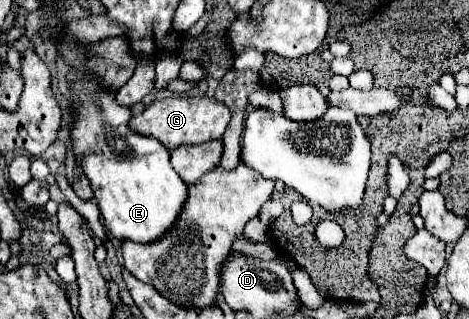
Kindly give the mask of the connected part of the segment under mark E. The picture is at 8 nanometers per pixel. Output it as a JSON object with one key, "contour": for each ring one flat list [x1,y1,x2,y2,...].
{"contour":[[56,44,56,48,58,48,58,54,64,56,66,62,72,66,72,72,68,74,68,80,72,82,72,106,74,106,72,150,76,158,82,160,82,168,90,178,94,198,104,216,104,226,114,238,120,238,120,240,132,240,140,244,152,244,160,240,182,214,182,208,188,200,188,184,180,180,180,176,174,172,170,164,170,152,166,152,166,148,162,148,158,140,138,136,136,132,128,130,128,122,132,118,130,108,120,106,112,92,100,90,96,78,84,72,86,52,78,50,78,46,66,46,66,44]]}

